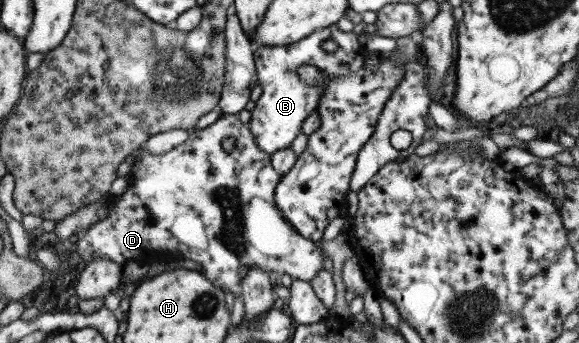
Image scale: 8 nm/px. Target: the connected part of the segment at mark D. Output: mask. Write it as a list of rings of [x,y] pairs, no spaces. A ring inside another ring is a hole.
[[[221,113],[213,124],[203,130],[194,130],[184,142],[165,153],[149,155],[143,153],[141,147],[128,159],[133,166],[127,174],[127,189],[119,197],[108,199],[105,218],[90,226],[74,242],[77,254],[85,264],[95,257],[107,257],[120,266],[127,261],[150,265],[173,258],[189,258],[201,264],[203,269],[199,272],[213,286],[227,288],[234,297],[241,292],[237,277],[239,266],[258,268],[277,277],[288,274],[291,279],[303,281],[310,281],[323,269],[321,253],[313,241],[295,231],[273,202],[280,176],[270,165],[270,155],[257,148],[248,126],[239,122],[235,115]],[[231,137],[233,148],[231,152],[225,152],[221,147],[221,138]]]

